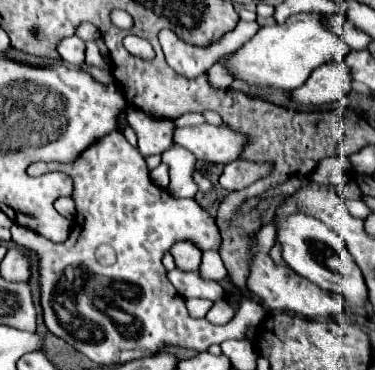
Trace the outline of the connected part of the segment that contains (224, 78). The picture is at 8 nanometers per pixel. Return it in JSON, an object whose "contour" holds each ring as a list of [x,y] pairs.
{"contour":[[[215,63],[208,71],[208,82],[218,89],[225,89],[234,81],[221,63]]]}

